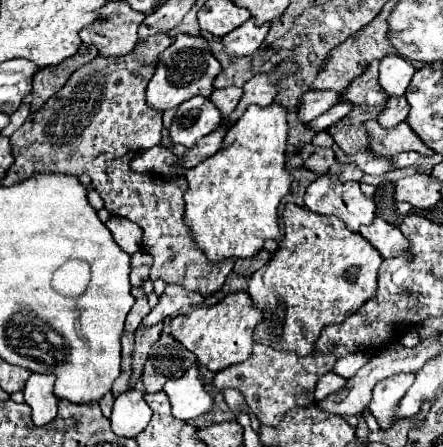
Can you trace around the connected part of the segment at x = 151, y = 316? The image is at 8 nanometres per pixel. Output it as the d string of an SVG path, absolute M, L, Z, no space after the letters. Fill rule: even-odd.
M167 286L165 292L159 296L157 306L141 320L141 328L151 328L161 320L179 314L181 308L195 306L195 304L201 304L201 302L203 302L201 294L185 292L183 288L177 288L177 286Z

